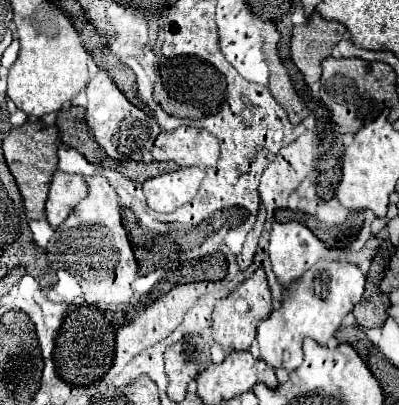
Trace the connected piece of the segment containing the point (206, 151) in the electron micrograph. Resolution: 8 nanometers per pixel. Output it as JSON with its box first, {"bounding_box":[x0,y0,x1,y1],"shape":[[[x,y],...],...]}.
{"bounding_box":[153,125,219,167],"shape":[[[181,125],[171,133],[161,133],[153,145],[155,161],[173,161],[181,167],[215,167],[219,141],[205,129]]]}

